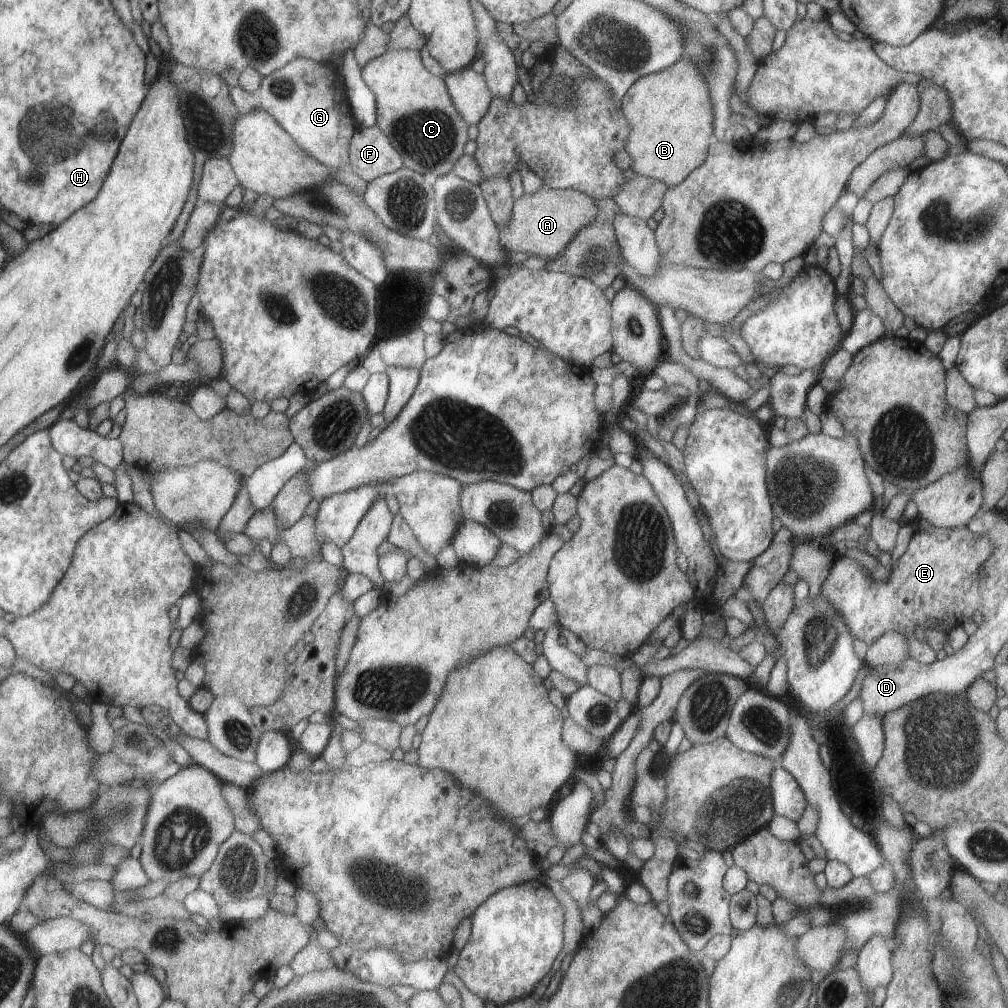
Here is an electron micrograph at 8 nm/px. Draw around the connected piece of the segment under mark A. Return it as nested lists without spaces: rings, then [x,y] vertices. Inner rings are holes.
[[[543,184],[532,195],[523,194],[514,201],[512,218],[500,232],[500,244],[506,251],[526,252],[547,260],[558,258],[584,226],[598,216],[595,199],[574,189],[553,189]]]

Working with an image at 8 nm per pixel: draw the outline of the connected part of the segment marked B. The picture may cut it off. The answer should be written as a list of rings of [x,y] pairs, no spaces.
[[[680,58],[664,70],[640,77],[624,94],[621,108],[630,124],[625,151],[634,160],[631,168],[636,174],[660,180],[668,187],[676,186],[708,158],[708,148],[714,141],[714,108],[708,80],[704,80],[692,58]]]

